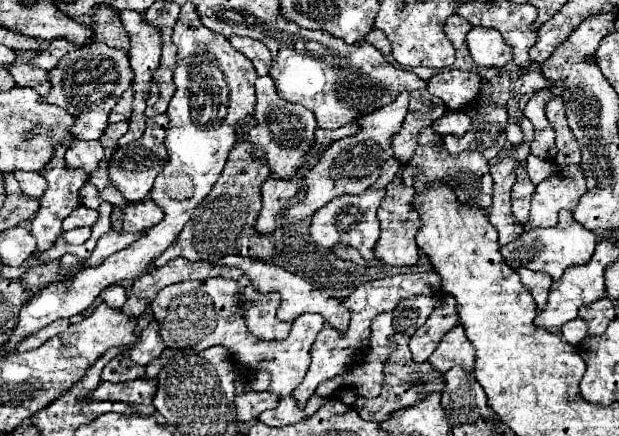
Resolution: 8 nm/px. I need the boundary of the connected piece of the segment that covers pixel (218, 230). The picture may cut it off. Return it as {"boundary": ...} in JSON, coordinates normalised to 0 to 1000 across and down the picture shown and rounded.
{"boundary":[[[383,328],[367,365],[367,383],[344,424],[338,447],[325,470],[315,475],[309,507],[289,530],[286,548],[273,562],[270,580],[260,580],[247,594],[244,612],[260,612],[283,589],[302,589],[309,599],[351,599],[367,585],[396,585],[422,599],[435,599],[444,589],[444,571],[438,557],[428,557],[428,544],[412,530],[412,507],[422,484],[422,420],[438,401],[428,369],[415,369],[405,351],[405,333]]]}

